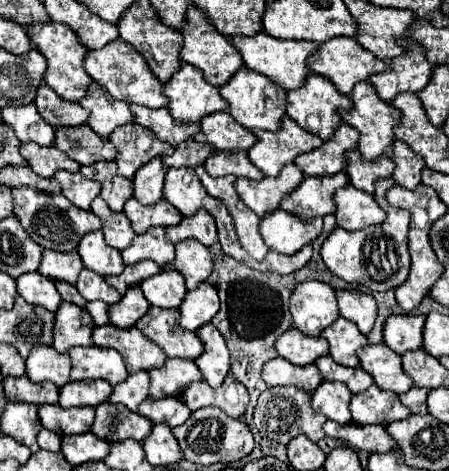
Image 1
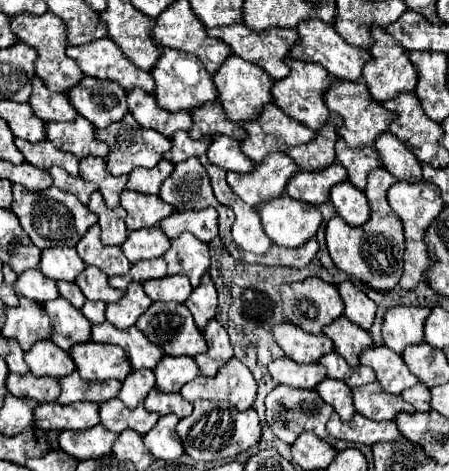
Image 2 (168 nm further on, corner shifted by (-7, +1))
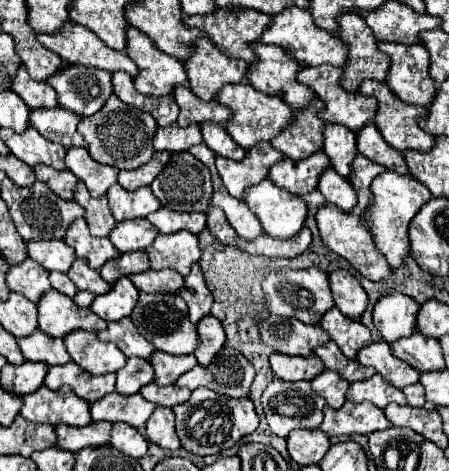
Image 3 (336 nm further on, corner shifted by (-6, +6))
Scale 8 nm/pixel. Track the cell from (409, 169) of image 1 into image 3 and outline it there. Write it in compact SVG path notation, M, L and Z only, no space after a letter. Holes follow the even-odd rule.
M366 123L360 131L358 131L358 151L368 157L370 161L376 161L378 165L384 165L386 169L392 169L400 175L408 173L408 167L404 163L404 157L400 151L396 151L394 147L390 147L386 141L382 141L382 135L378 133L374 123Z

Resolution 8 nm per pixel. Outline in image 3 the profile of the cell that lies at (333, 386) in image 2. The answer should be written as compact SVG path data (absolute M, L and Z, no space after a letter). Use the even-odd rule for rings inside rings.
M322 371L322 375L318 375L316 379L312 379L312 389L326 399L326 403L332 409L338 409L344 405L346 401L346 389L348 389L348 381L342 379L336 371Z

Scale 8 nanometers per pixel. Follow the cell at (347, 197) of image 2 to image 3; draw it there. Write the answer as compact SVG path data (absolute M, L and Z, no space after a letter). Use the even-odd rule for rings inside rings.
M328 167L328 169L324 171L324 175L320 177L318 191L326 197L328 203L336 205L336 207L342 209L342 211L352 209L354 203L356 203L356 193L354 193L350 181L344 179L342 175L338 175L332 167Z

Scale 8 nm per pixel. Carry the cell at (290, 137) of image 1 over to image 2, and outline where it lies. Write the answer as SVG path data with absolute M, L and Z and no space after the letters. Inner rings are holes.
M267 104L261 116L245 122L243 128L247 130L247 138L241 142L241 150L257 164L273 152L287 152L289 148L307 144L315 138L313 130L295 122L275 104Z

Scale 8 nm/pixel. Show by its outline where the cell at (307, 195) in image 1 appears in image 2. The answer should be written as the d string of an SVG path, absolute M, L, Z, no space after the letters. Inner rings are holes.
M337 162L333 166L329 166L327 170L319 170L319 172L303 172L299 170L289 182L285 192L301 202L313 204L313 206L321 206L329 202L329 190L347 180L347 170L343 170L343 166L339 166Z

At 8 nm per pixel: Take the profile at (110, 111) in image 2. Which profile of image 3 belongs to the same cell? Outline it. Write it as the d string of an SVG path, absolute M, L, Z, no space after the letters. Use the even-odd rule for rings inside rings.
M64 65L60 73L46 79L56 95L58 105L80 117L90 117L112 95L112 81L110 73L84 67L84 65Z

